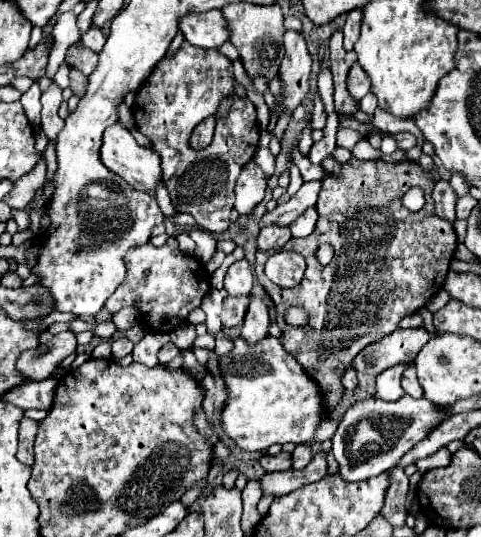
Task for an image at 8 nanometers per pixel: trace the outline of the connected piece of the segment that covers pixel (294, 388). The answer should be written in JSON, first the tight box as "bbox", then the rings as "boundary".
{"bbox":[220,337,328,451],"boundary":[[[268,337],[264,339],[264,343],[256,343],[256,347],[248,347],[244,339],[236,339],[232,353],[220,357],[220,367],[230,391],[222,411],[224,431],[244,451],[266,451],[274,443],[308,443],[314,439],[318,425],[328,417],[322,387],[304,371],[304,367],[296,359],[292,359],[292,355],[284,351],[282,343],[276,337]]]}

